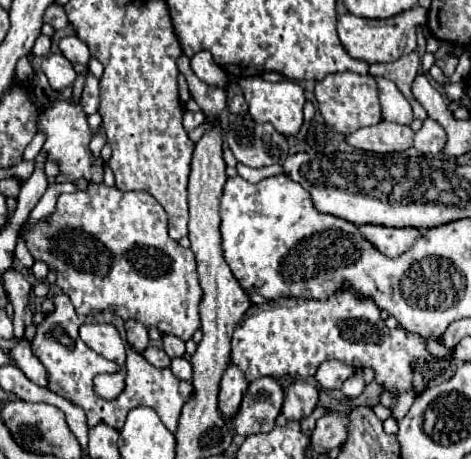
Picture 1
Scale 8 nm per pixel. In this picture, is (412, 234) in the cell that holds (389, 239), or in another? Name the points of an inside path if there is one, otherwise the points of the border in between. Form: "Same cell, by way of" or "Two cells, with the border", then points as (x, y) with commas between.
Same cell, by way of (400, 238)

